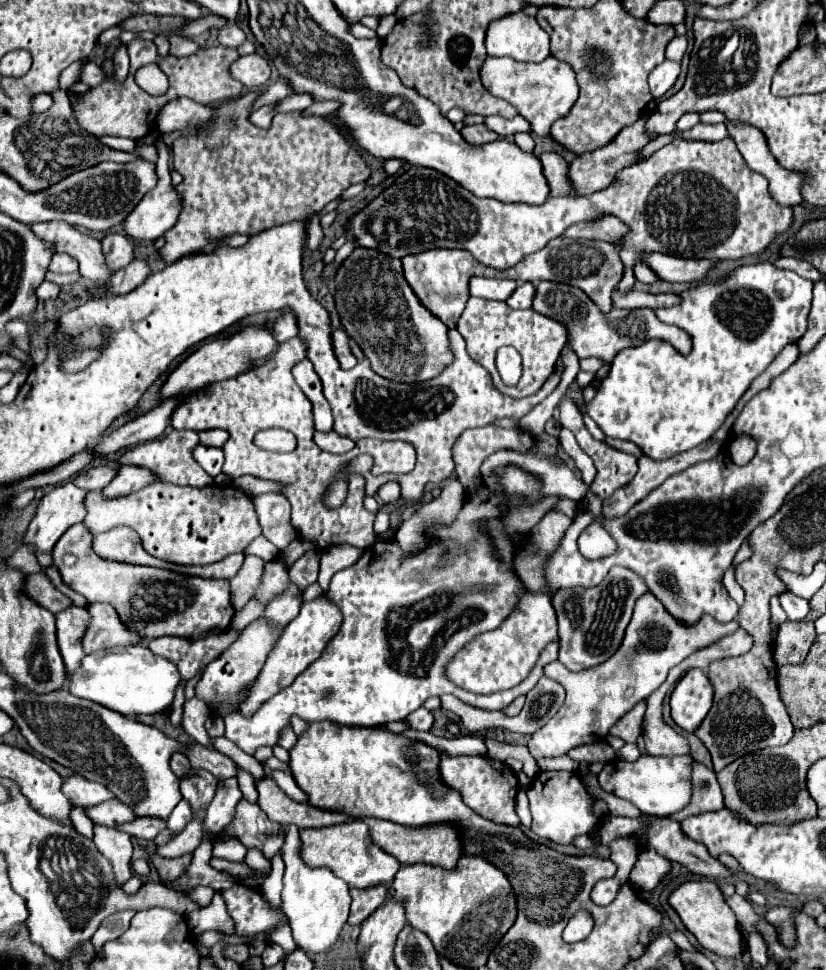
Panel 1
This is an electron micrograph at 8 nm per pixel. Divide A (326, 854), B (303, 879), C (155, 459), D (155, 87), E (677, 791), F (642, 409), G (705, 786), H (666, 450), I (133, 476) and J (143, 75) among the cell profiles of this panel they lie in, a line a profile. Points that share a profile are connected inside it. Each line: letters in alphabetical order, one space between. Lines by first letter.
A
B
C
D J
E
F H
G
I

